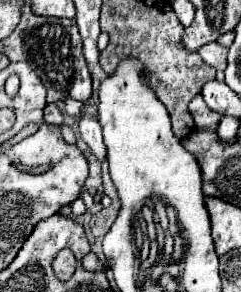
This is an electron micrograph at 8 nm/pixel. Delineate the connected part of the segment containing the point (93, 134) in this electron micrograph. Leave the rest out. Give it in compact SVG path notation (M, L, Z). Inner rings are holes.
M84 115L80 119L80 135L86 141L86 145L92 149L92 153L96 155L96 159L102 163L106 161L106 147L102 141L102 127L94 117Z

